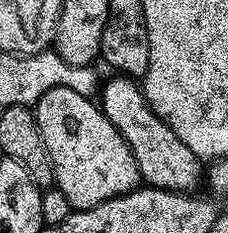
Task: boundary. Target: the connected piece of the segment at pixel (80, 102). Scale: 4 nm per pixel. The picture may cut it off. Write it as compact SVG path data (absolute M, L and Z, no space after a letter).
M51 88L35 103L35 113L39 132L53 165L53 180L56 189L63 192L73 210L90 210L121 194L130 194L138 189L141 173L127 140L111 120L107 120L104 110L93 98L79 96L71 88Z

